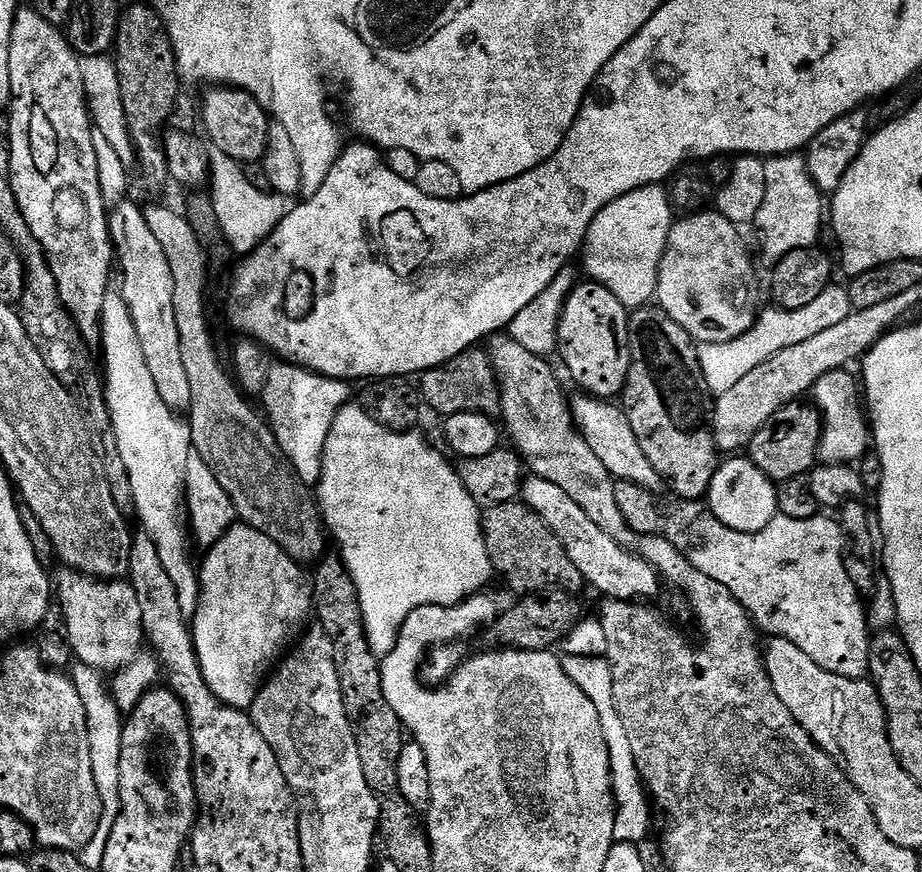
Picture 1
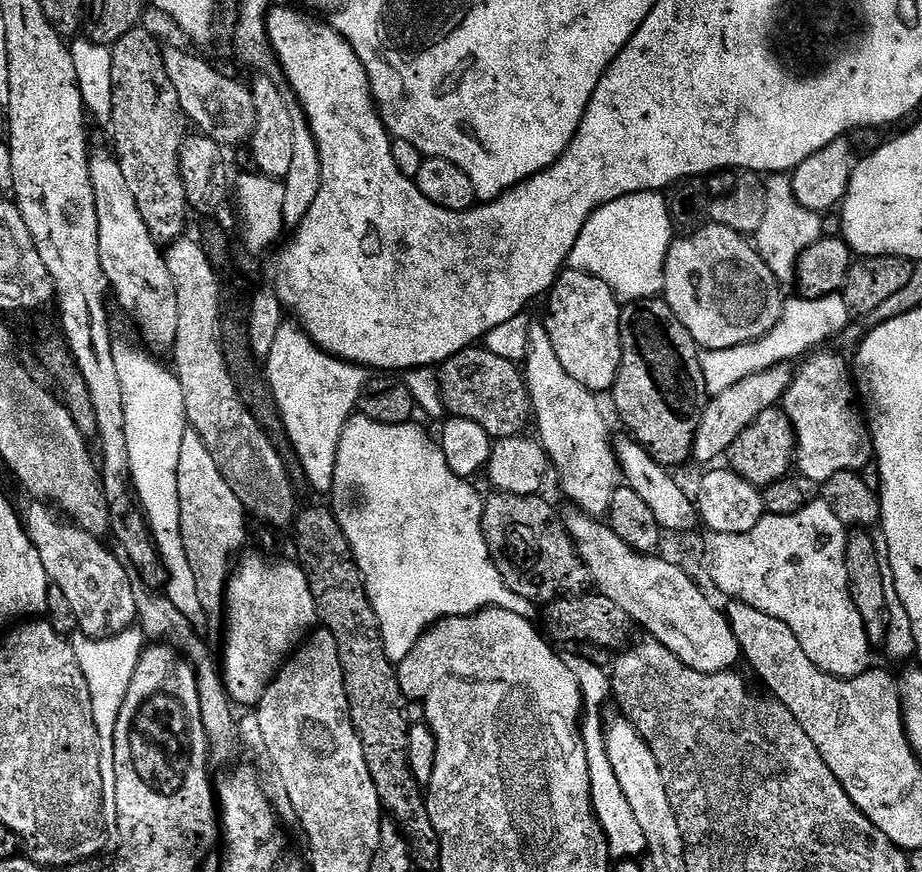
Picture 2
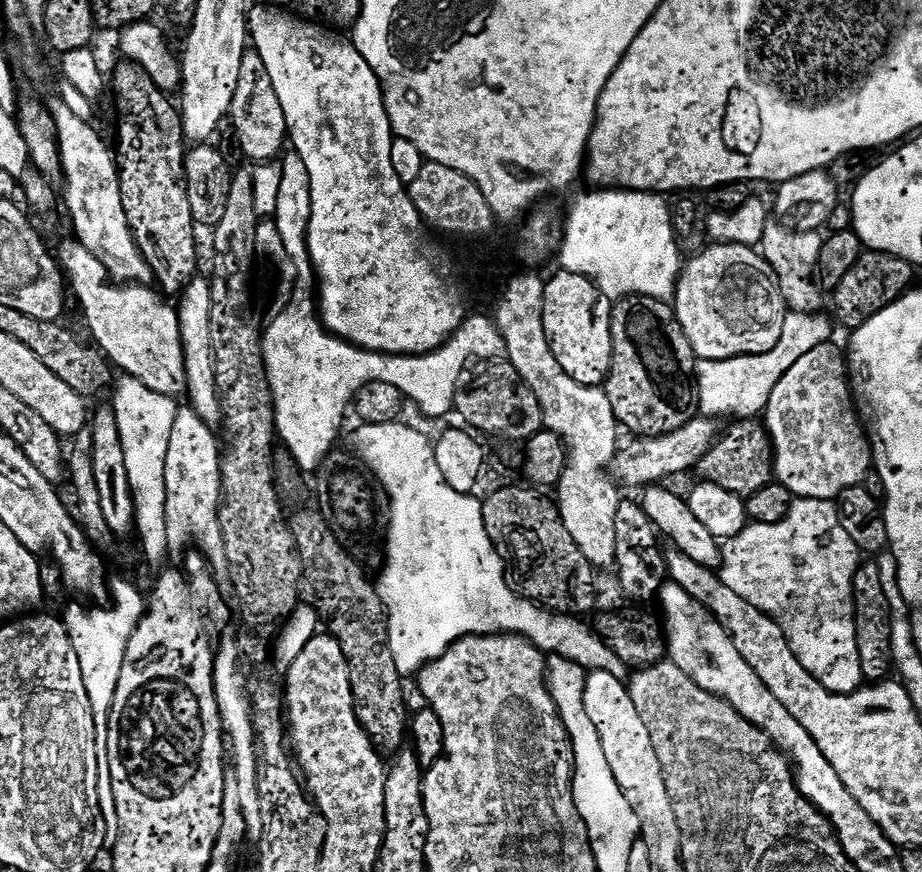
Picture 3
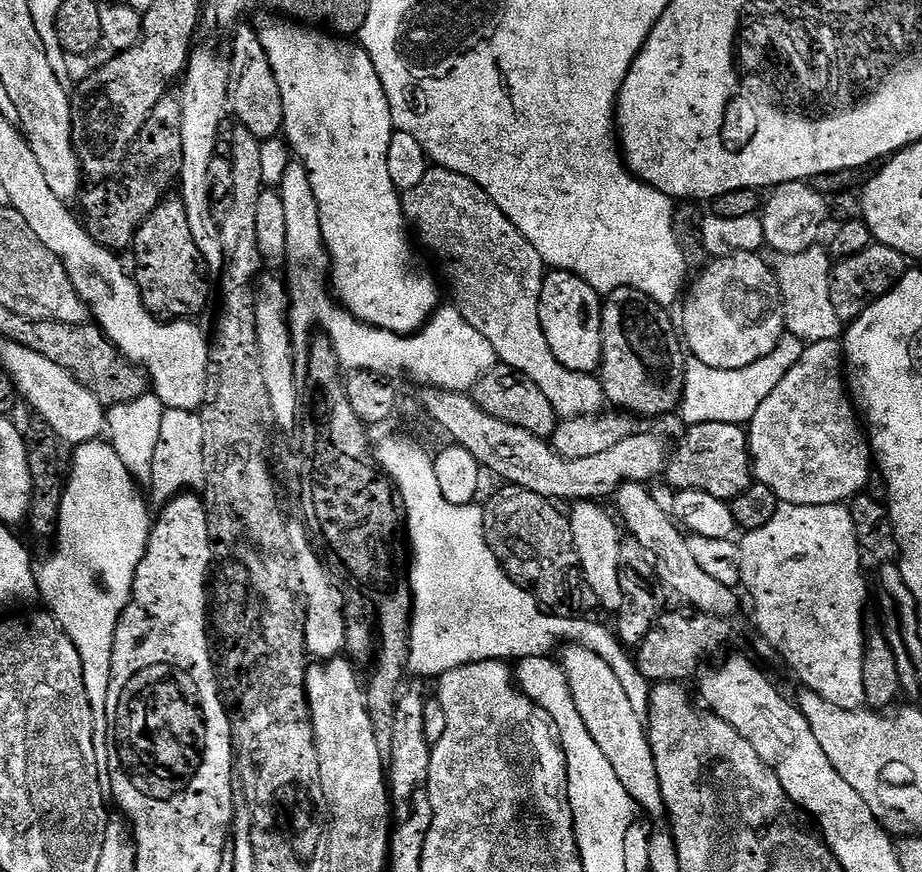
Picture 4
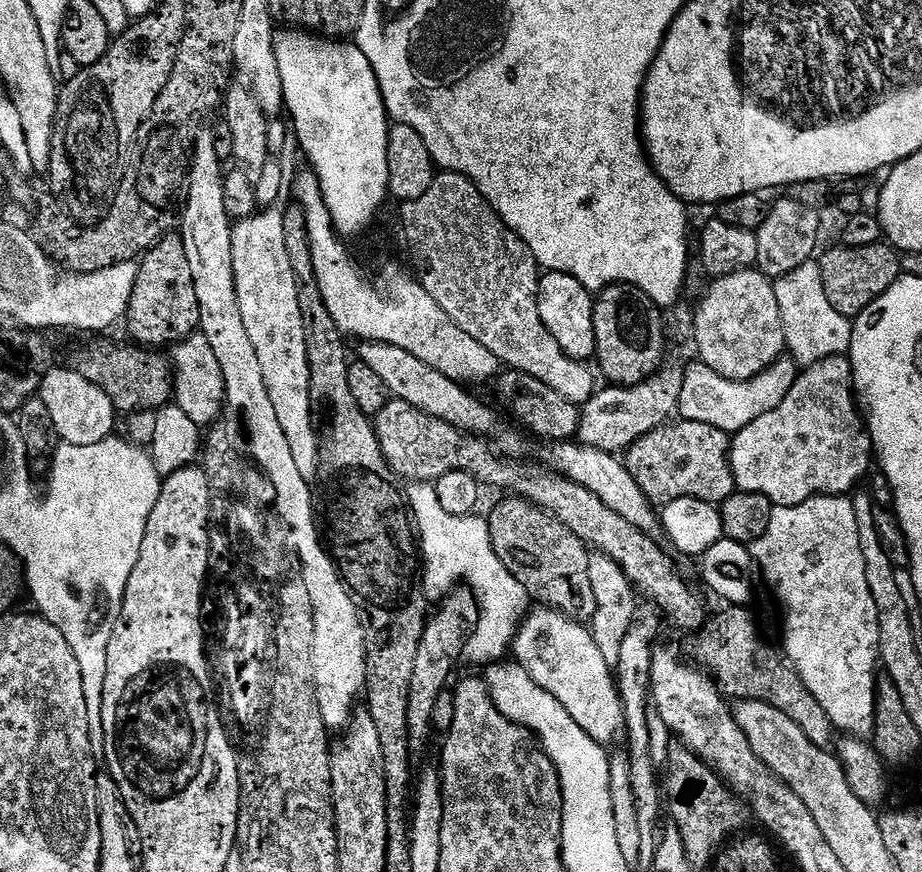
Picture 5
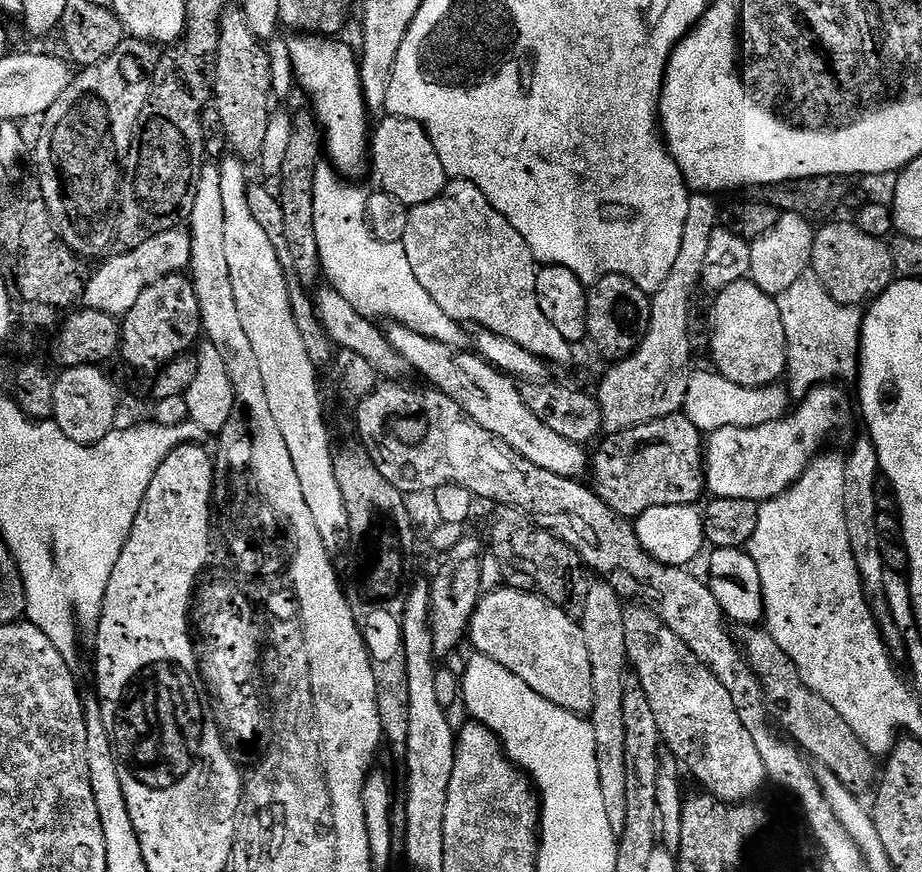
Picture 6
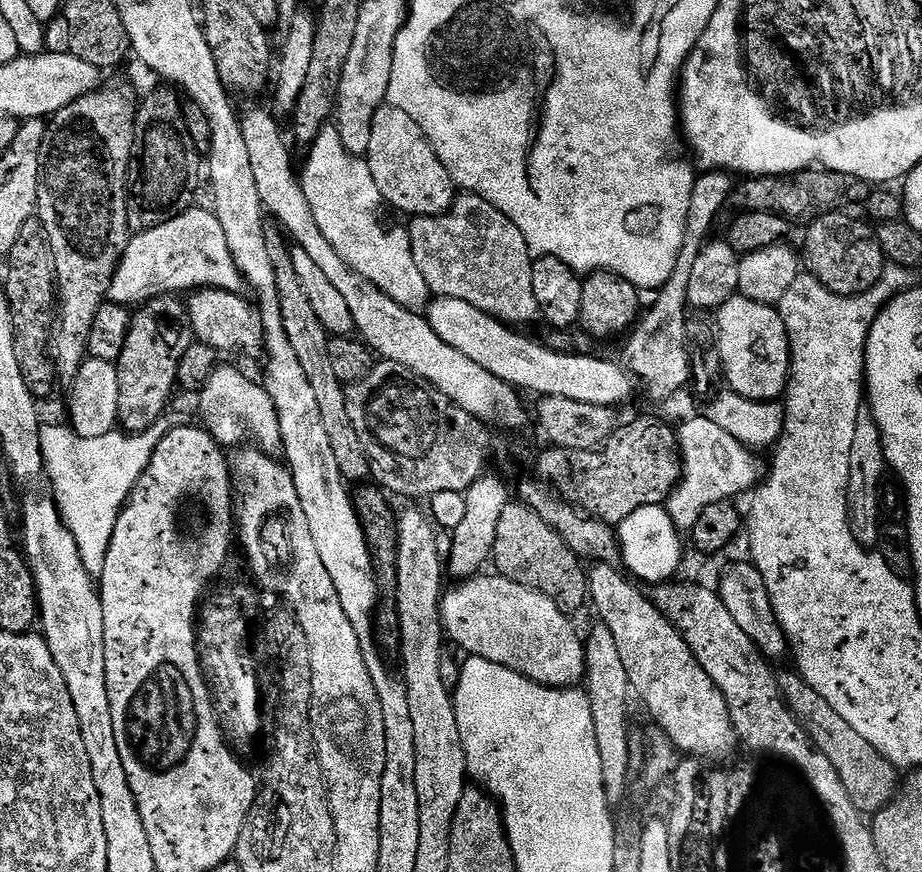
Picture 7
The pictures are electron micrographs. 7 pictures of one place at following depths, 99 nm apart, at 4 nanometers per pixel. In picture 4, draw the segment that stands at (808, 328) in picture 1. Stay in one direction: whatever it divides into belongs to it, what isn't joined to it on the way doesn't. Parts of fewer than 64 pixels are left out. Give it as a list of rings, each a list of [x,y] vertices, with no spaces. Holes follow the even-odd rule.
[[[786,334],[766,354],[742,370],[714,370],[705,364],[689,363],[684,369],[684,398],[680,401],[678,416],[691,426],[702,422],[730,422],[741,426],[747,425],[758,414],[758,406],[770,398],[770,394],[790,374],[790,366],[802,358],[806,345],[797,336]]]

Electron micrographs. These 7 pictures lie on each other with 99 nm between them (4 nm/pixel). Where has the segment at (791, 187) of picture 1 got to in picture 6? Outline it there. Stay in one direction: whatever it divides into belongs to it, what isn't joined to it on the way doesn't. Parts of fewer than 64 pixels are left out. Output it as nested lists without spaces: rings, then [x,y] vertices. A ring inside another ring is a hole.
[[[814,275],[798,278],[790,290],[777,299],[786,329],[788,343],[788,370],[786,387],[793,401],[799,402],[810,390],[820,384],[855,381],[860,370],[860,325],[862,312],[859,307],[839,304],[830,298],[828,291]]]

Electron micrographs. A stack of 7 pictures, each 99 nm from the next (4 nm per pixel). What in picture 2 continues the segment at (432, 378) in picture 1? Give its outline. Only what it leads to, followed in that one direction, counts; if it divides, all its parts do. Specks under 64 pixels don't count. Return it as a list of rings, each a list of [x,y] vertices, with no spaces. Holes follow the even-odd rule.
[[[473,346],[454,354],[439,365],[438,377],[445,409],[455,419],[478,422],[493,441],[521,435],[533,419],[523,371],[513,361],[498,358],[486,346]]]

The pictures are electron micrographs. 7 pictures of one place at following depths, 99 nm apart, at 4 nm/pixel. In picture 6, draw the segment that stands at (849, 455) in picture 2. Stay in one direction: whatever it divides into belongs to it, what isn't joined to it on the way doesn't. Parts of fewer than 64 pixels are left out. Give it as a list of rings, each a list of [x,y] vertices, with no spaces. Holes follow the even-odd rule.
[[[839,383],[820,384],[810,390],[780,420],[766,422],[762,426],[753,428],[735,428],[729,424],[717,427],[716,432],[706,440],[706,488],[716,498],[746,498],[763,502],[773,500],[783,494],[787,488],[793,488],[802,478],[802,474],[812,465],[812,461],[825,451],[824,443],[831,436],[836,436],[852,420],[854,404],[848,401]]]

